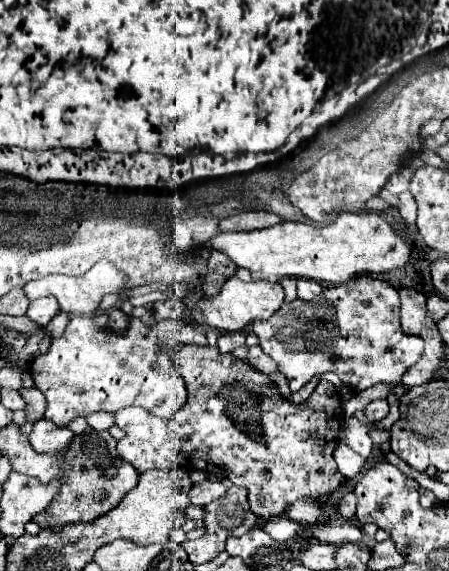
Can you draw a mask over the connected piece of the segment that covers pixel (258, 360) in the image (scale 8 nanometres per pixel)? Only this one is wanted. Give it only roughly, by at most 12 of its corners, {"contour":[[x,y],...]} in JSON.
{"contour":[[259,345],[247,351],[245,363],[265,375],[277,371],[277,365],[261,353]]}

